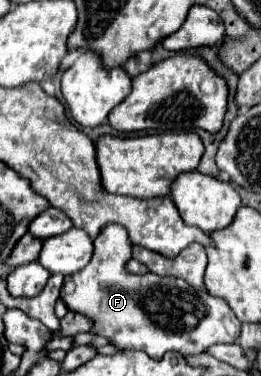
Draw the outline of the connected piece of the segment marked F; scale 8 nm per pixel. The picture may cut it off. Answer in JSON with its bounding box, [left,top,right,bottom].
[61,227,241,359]

